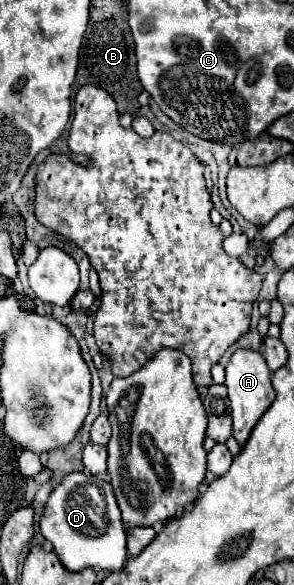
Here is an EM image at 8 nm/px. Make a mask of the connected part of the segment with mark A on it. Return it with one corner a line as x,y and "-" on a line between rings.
238,349
226,367
226,385
232,405
232,419
234,419
234,439
238,441
240,447
246,445
250,431
274,401
274,387
270,377
272,375
264,357
252,349

